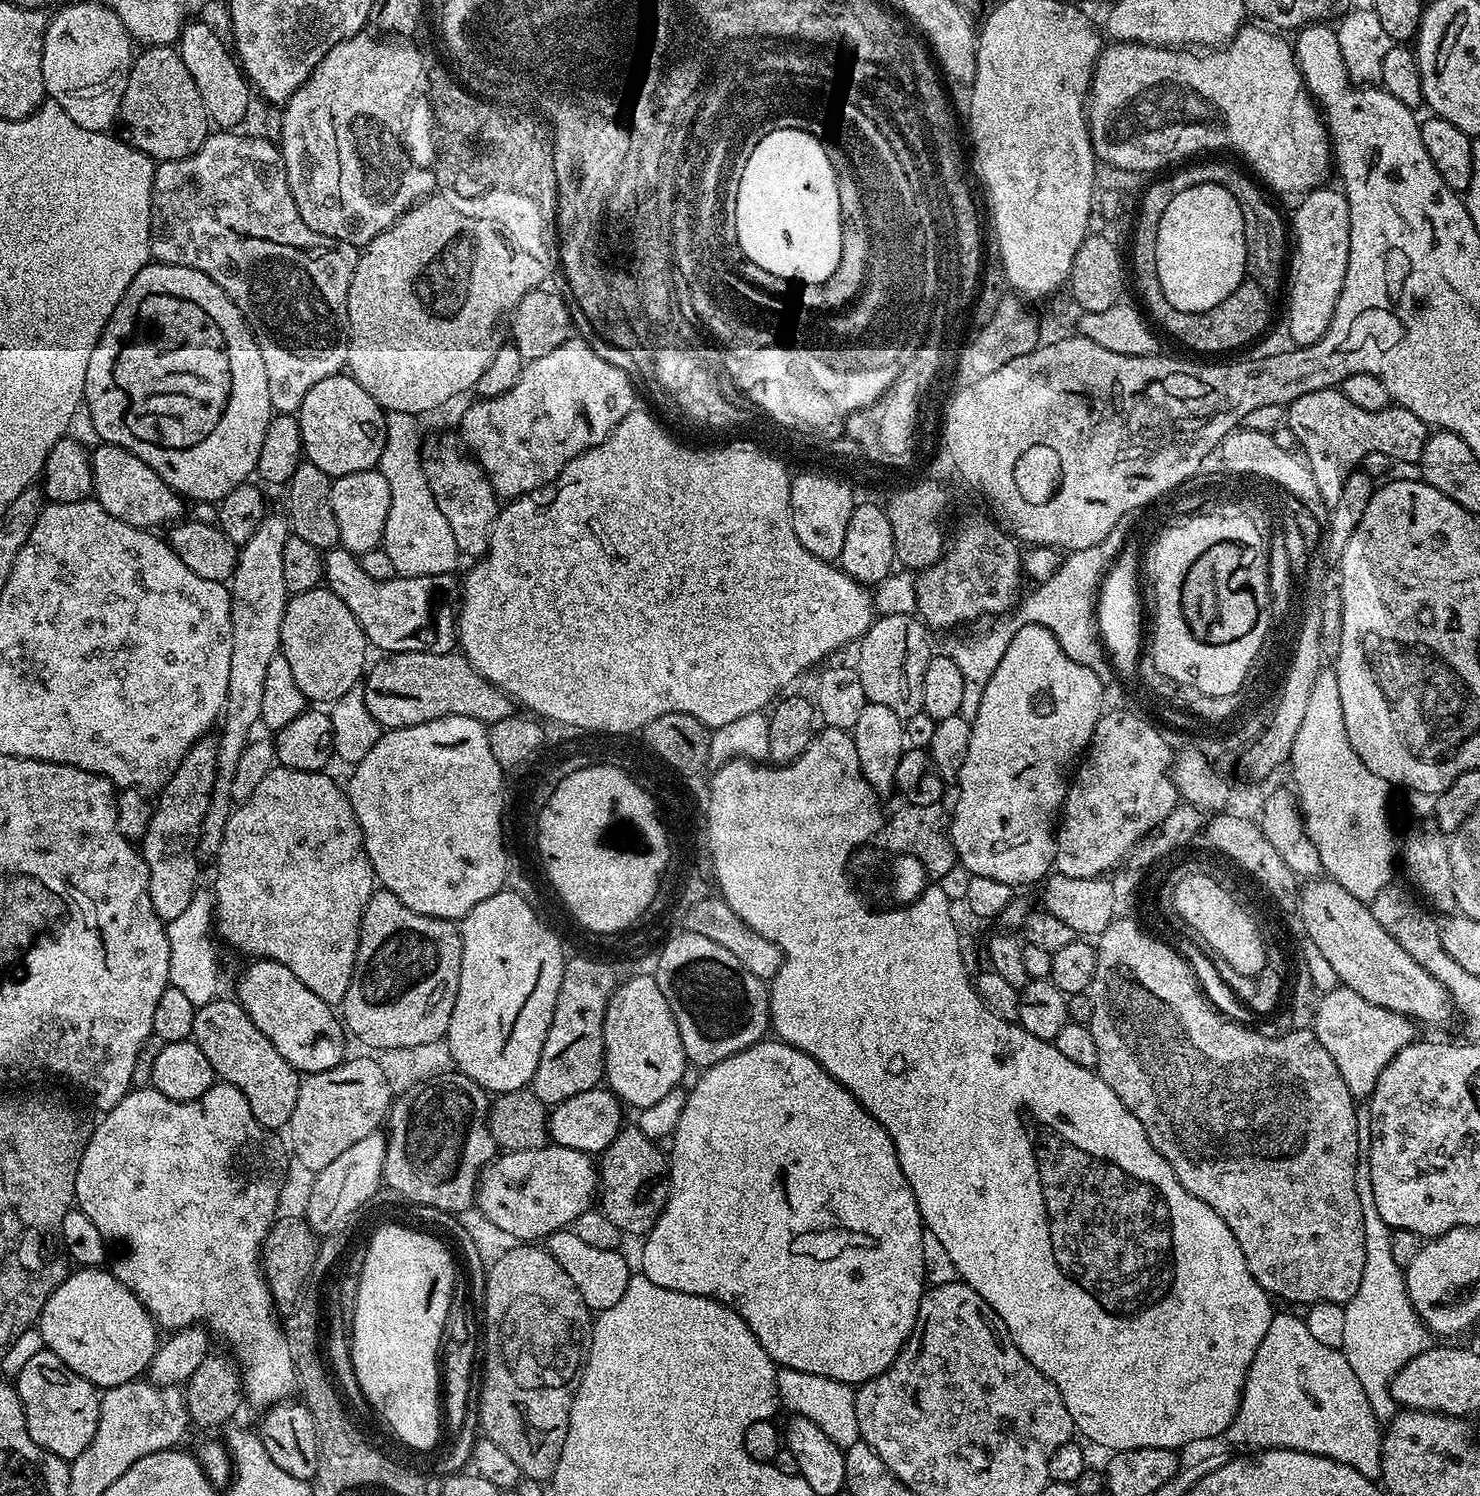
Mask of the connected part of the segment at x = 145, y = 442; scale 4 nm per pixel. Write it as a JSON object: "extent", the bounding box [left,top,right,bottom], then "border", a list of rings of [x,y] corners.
{"extent":[84,262,274,502],"border":[[[149,262],[145,268],[138,270],[122,302],[118,302],[112,321],[100,335],[98,346],[94,346],[90,354],[90,366],[86,366],[84,404],[86,412],[88,408],[89,418],[92,419],[92,428],[100,435],[99,439],[103,443],[122,446],[130,454],[142,458],[142,462],[146,462],[146,466],[150,466],[150,470],[154,470],[154,474],[162,478],[162,482],[166,482],[189,501],[192,499],[219,502],[226,494],[230,494],[230,490],[245,483],[255,473],[258,454],[262,454],[262,442],[266,439],[266,426],[270,426],[274,415],[270,402],[270,382],[266,382],[266,362],[262,362],[262,350],[258,350],[258,342],[252,337],[248,323],[238,306],[234,306],[222,286],[206,278],[206,274],[186,266],[159,262]]]}

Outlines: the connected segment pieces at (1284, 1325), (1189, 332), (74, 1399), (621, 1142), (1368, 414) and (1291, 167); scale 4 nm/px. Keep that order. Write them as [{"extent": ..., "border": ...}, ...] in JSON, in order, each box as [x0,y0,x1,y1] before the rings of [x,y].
[{"extent":[1226,1312,1382,1480],"border":[[[1280,1312],[1273,1315],[1266,1337],[1251,1363],[1238,1414],[1228,1427],[1226,1438],[1236,1446],[1246,1447],[1243,1448],[1246,1450],[1284,1448],[1318,1454],[1342,1462],[1371,1480],[1381,1477],[1382,1432],[1362,1384],[1355,1377],[1343,1351],[1316,1341],[1299,1315]]]},{"extent":[1130,199,1270,354],"border":[[[1167,199],[1161,200],[1143,200],[1139,201],[1137,214],[1134,218],[1133,231],[1130,236],[1132,239],[1132,260],[1130,256],[1130,270],[1134,272],[1134,286],[1140,294],[1143,302],[1146,304],[1145,309],[1149,319],[1155,322],[1172,338],[1184,347],[1202,354],[1212,354],[1214,352],[1226,352],[1234,350],[1256,336],[1260,335],[1270,322],[1270,304],[1268,302],[1269,295],[1259,286],[1256,280],[1246,278],[1238,285],[1230,295],[1222,302],[1210,310],[1204,312],[1180,311],[1166,300],[1166,296],[1162,294],[1161,282],[1158,280],[1157,272],[1157,242],[1158,242],[1158,225],[1162,220],[1162,216],[1166,212],[1168,205]]]},{"extent":[14,1350,101,1462],"border":[[[47,1350],[30,1359],[14,1376],[14,1383],[26,1414],[26,1430],[30,1430],[30,1438],[34,1438],[38,1446],[50,1450],[50,1454],[58,1454],[58,1458],[69,1462],[76,1460],[78,1454],[90,1446],[94,1430],[98,1430],[101,1393],[96,1385],[74,1374],[58,1354]]]},{"extent":[598,1126,670,1238],"border":[[[637,1126],[621,1127],[620,1133],[610,1142],[605,1152],[598,1156],[598,1207],[601,1212],[620,1228],[621,1233],[637,1238],[643,1237],[658,1222],[668,1200],[668,1182],[670,1179],[670,1164],[662,1153],[656,1149],[657,1141],[642,1132]]]},{"extent":[1286,387,1430,510],"border":[[[1339,387],[1314,390],[1314,394],[1302,394],[1302,398],[1287,405],[1286,412],[1288,412],[1286,425],[1296,435],[1297,445],[1301,449],[1304,447],[1303,459],[1315,471],[1318,494],[1325,509],[1328,510],[1338,503],[1346,478],[1350,478],[1350,474],[1361,467],[1363,459],[1368,454],[1377,451],[1388,454],[1393,462],[1400,463],[1401,460],[1404,464],[1415,465],[1430,435],[1429,425],[1424,424],[1422,418],[1418,418],[1418,414],[1399,406],[1389,406],[1377,412],[1362,410],[1362,406],[1354,406],[1354,402],[1350,402],[1350,398],[1346,398],[1346,394],[1340,391]]]},{"extent":[1086,27,1334,194],"border":[[[1241,27],[1232,41],[1217,50],[1201,51],[1204,52],[1201,56],[1196,53],[1199,51],[1179,47],[1109,43],[1096,59],[1086,101],[1088,133],[1097,161],[1143,174],[1156,172],[1199,152],[1233,152],[1276,192],[1307,194],[1321,187],[1327,181],[1324,179],[1328,171],[1331,173],[1334,168],[1332,141],[1328,138],[1328,125],[1324,123],[1321,109],[1304,85],[1293,45],[1267,27],[1248,27]]]}]

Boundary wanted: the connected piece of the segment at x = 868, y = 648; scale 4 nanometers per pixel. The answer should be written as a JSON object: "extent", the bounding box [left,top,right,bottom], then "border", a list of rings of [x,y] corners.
{"extent":[854,614,934,721],"border":[[[912,614],[877,615],[873,619],[866,634],[858,641],[860,661],[855,661],[854,664],[862,678],[862,690],[869,704],[887,706],[890,710],[894,710],[894,714],[898,714],[898,718],[902,721],[914,718],[914,714],[922,711],[922,677],[926,675],[926,666],[932,661],[934,655],[932,640],[928,635],[930,635],[928,625]]]}

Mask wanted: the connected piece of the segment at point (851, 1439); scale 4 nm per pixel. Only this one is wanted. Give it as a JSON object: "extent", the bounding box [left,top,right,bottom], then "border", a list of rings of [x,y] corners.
{"extent":[776,1367,860,1449],"border":[[[777,1367],[776,1381],[778,1382],[778,1394],[780,1403],[794,1416],[810,1418],[810,1422],[816,1423],[839,1446],[846,1449],[858,1442],[860,1431],[858,1430],[858,1410],[856,1409],[856,1388],[851,1384],[843,1384],[834,1378],[826,1378],[818,1374],[806,1374],[802,1370]]]}

